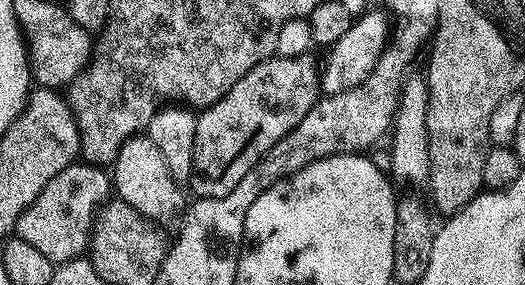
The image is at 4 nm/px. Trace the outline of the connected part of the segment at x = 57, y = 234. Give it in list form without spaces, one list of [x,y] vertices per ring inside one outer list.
[[[74,164],[63,168],[43,192],[21,213],[17,221],[16,237],[43,252],[55,264],[80,258],[91,245],[93,225],[99,207],[110,197],[111,178],[102,167],[92,164]]]

